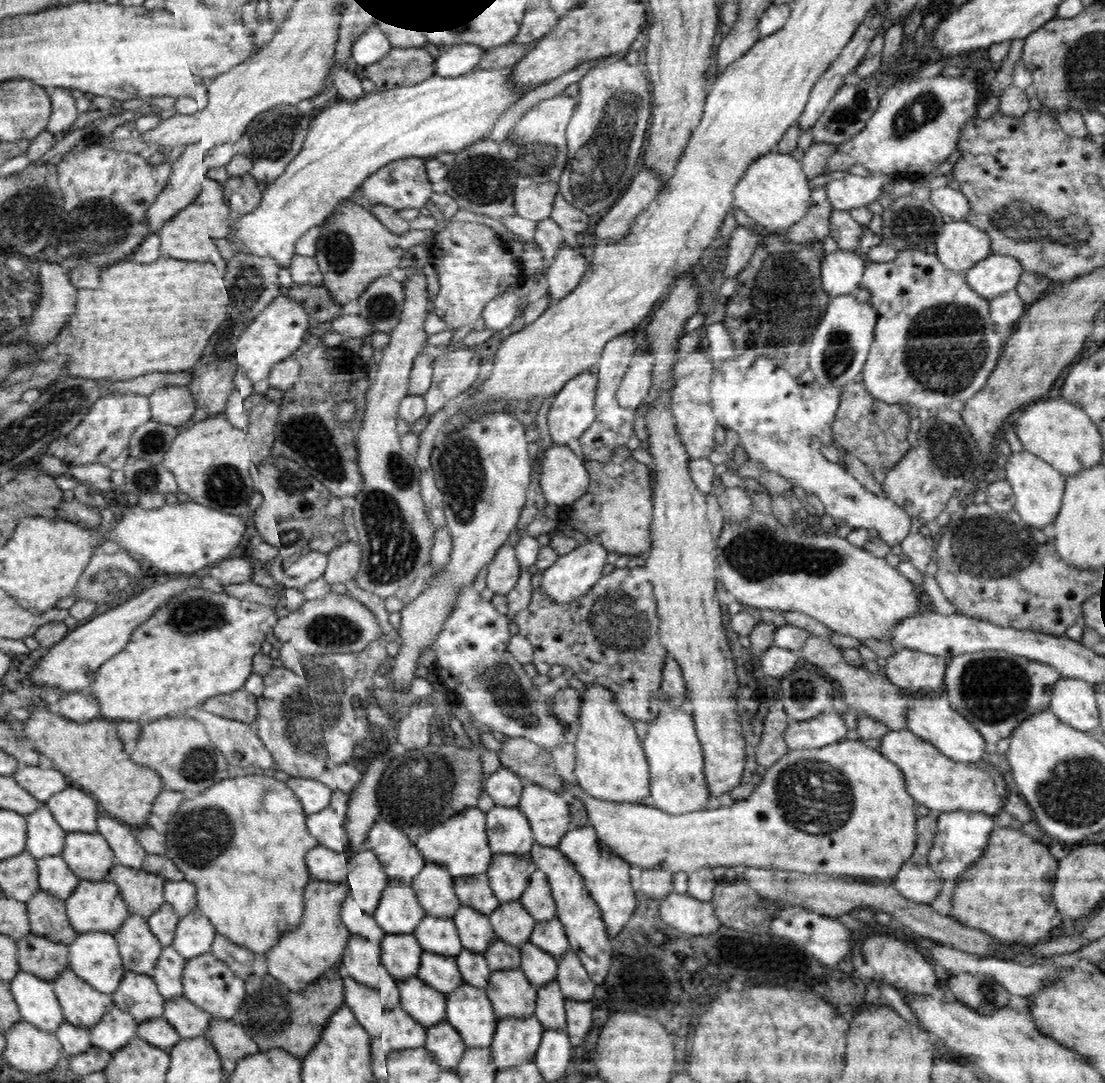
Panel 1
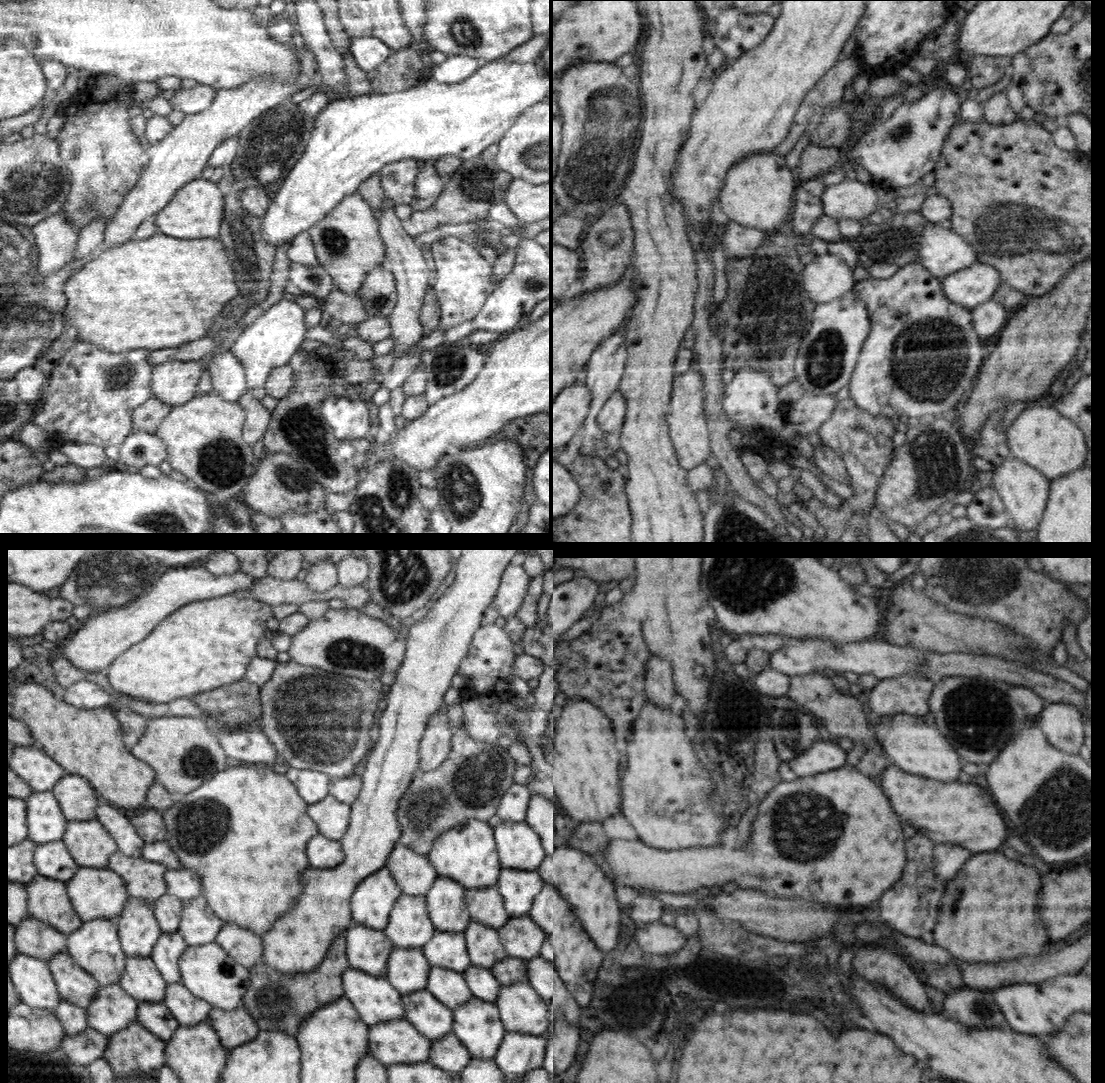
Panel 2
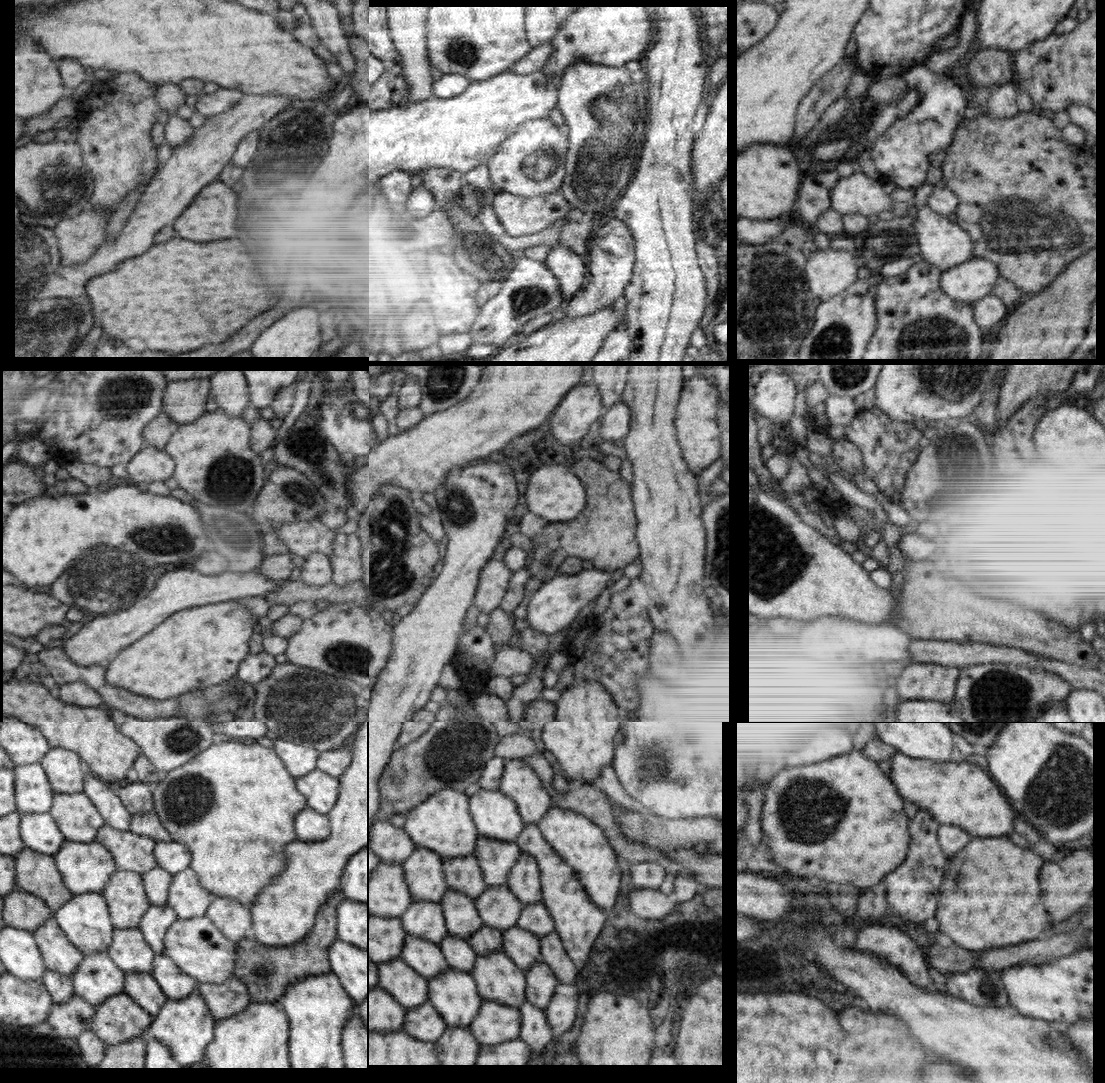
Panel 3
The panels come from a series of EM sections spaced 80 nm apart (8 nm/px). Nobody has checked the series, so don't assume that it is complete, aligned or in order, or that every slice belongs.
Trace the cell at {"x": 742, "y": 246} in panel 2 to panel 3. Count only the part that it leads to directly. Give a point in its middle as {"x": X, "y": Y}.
{"x": 753, "y": 232}

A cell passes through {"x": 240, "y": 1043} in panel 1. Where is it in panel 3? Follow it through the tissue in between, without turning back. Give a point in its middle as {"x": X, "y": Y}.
{"x": 224, "y": 1000}

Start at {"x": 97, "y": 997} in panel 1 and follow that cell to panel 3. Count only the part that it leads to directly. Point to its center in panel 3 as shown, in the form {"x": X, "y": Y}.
{"x": 60, "y": 956}

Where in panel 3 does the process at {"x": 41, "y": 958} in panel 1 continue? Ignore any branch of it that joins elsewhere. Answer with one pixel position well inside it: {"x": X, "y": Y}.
{"x": 24, "y": 911}

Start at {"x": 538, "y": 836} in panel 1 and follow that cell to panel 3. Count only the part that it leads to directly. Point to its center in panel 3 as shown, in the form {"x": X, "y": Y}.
{"x": 519, "y": 781}

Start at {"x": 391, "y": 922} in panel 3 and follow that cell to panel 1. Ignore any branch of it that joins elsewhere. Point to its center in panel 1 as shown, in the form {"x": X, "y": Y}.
{"x": 401, "y": 955}

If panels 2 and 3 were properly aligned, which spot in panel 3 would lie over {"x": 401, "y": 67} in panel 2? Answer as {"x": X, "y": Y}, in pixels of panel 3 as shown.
{"x": 395, "y": 82}

